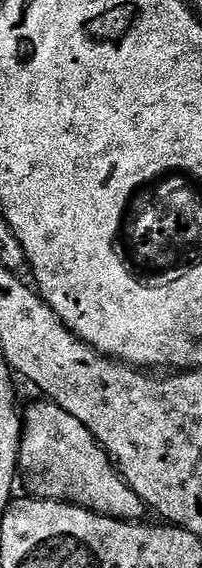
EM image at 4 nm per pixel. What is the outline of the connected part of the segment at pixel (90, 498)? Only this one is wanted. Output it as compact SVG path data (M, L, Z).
M39 400L22 414L24 433L21 435L20 463L21 469L32 474L37 481L37 493L43 499L71 501L84 509L91 509L105 518L119 518L125 522L143 519L146 507L143 500L124 483L124 477L116 471L107 452L98 444L96 437L82 424L82 420L74 420L70 412L66 412L53 402Z

